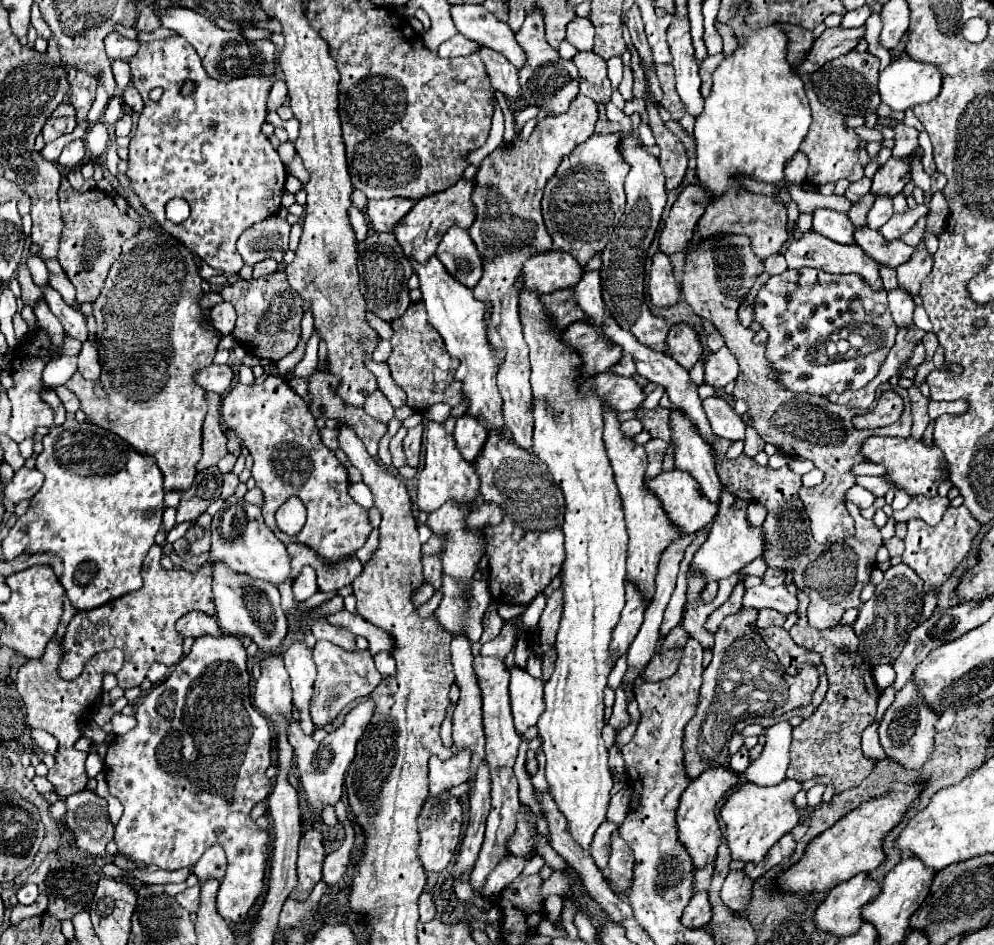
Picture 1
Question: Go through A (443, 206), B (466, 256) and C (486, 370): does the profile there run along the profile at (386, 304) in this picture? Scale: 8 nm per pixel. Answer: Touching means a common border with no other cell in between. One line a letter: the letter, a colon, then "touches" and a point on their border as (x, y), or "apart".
A: touches (400, 246)
B: apart
C: touches (411, 266)

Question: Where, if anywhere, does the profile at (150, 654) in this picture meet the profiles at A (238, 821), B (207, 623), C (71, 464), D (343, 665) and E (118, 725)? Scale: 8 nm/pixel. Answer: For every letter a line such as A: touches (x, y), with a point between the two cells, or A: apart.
A: touches (178, 661)
B: touches (186, 613)
C: touches (124, 593)
D: apart
E: apart

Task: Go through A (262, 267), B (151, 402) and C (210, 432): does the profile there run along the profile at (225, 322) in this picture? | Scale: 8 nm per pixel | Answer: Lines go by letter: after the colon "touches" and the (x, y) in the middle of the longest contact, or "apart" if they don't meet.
A: apart
B: touches (212, 325)
C: apart

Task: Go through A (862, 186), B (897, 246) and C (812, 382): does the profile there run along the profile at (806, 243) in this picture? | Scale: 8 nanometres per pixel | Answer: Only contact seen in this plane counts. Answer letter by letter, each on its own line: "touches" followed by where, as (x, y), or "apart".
A: apart
B: touches (867, 254)
C: touches (839, 274)

